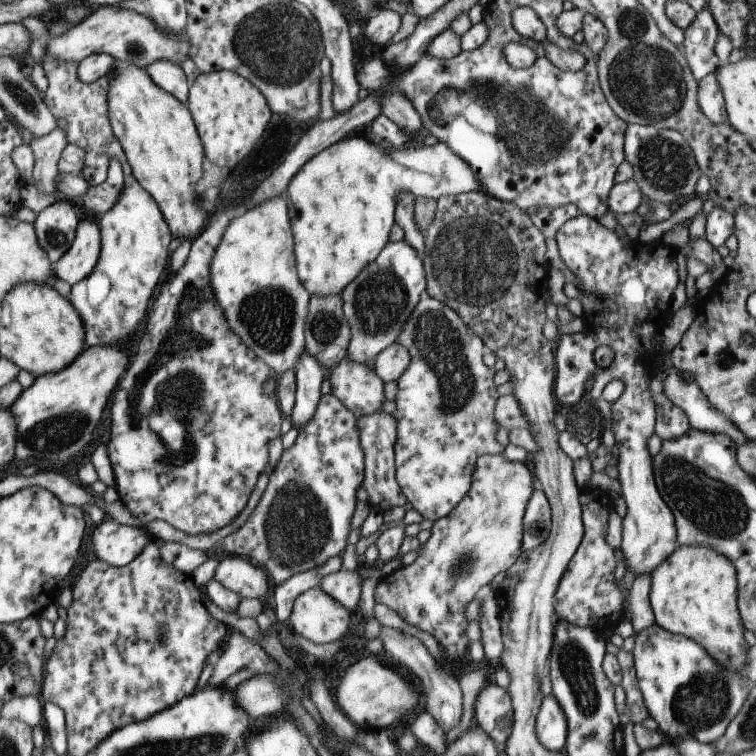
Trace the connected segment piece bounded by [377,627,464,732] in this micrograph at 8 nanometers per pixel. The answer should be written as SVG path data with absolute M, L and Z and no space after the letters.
M382 627L377 637L382 641L382 646L386 653L400 666L406 666L414 676L418 677L424 684L426 694L424 701L426 702L427 712L438 722L438 725L448 732L458 726L462 720L462 712L464 708L463 695L459 686L459 680L446 674L442 667L436 664L430 656L424 644L416 637L399 632L396 628Z

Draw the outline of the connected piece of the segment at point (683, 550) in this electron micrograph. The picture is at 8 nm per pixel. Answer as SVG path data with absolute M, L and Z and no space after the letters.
M677 544L671 556L649 576L649 602L655 624L670 633L694 640L720 665L746 678L743 664L749 645L744 640L745 629L737 610L738 582L732 562L709 547Z

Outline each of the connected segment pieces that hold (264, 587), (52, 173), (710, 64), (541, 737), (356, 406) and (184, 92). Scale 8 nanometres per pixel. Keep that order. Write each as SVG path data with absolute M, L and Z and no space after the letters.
M232 555L218 564L212 579L241 598L260 599L268 590L268 578L263 569L252 565L246 558Z
M56 126L55 130L48 135L35 140L30 146L35 157L33 176L35 188L39 192L47 192L53 196L57 195L54 180L58 176L58 162L63 149L69 145L66 132Z
M707 7L697 13L694 23L685 31L681 48L691 74L698 82L714 73L720 66L714 53L719 34L720 31Z
M552 695L543 698L537 718L535 734L539 744L548 751L564 752L567 742L567 721Z
M347 356L329 370L334 394L357 418L382 411L384 382L364 363Z
M167 59L153 61L146 69L152 81L187 106L189 86L180 65Z

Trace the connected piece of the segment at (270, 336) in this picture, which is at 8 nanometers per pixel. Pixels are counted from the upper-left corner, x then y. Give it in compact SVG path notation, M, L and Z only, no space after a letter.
M282 195L262 205L250 207L248 212L244 211L235 217L224 230L209 265L209 286L229 330L277 376L293 369L305 350L303 331L310 293L297 276L293 247L293 233Z

